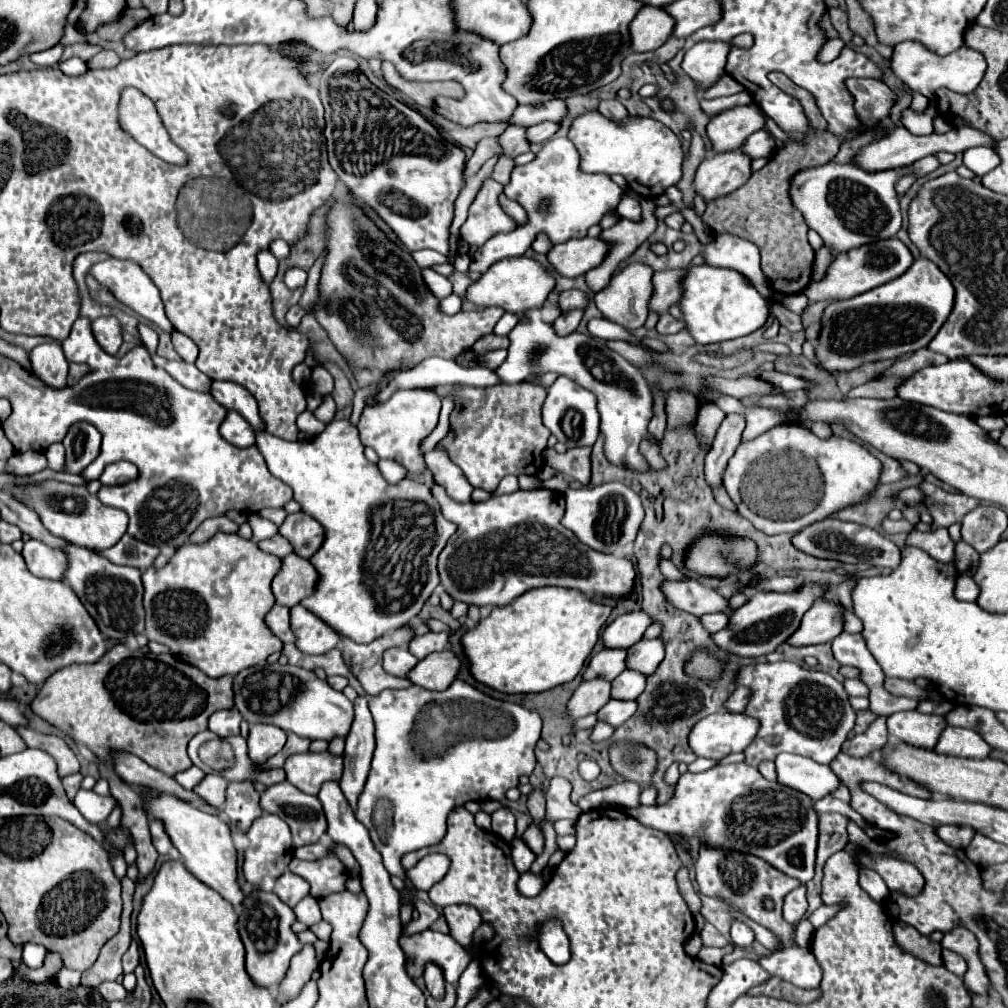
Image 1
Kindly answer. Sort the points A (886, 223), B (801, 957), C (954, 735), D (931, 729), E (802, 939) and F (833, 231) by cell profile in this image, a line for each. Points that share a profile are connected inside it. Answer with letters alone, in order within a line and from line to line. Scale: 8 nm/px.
A F
B
C
D
E

